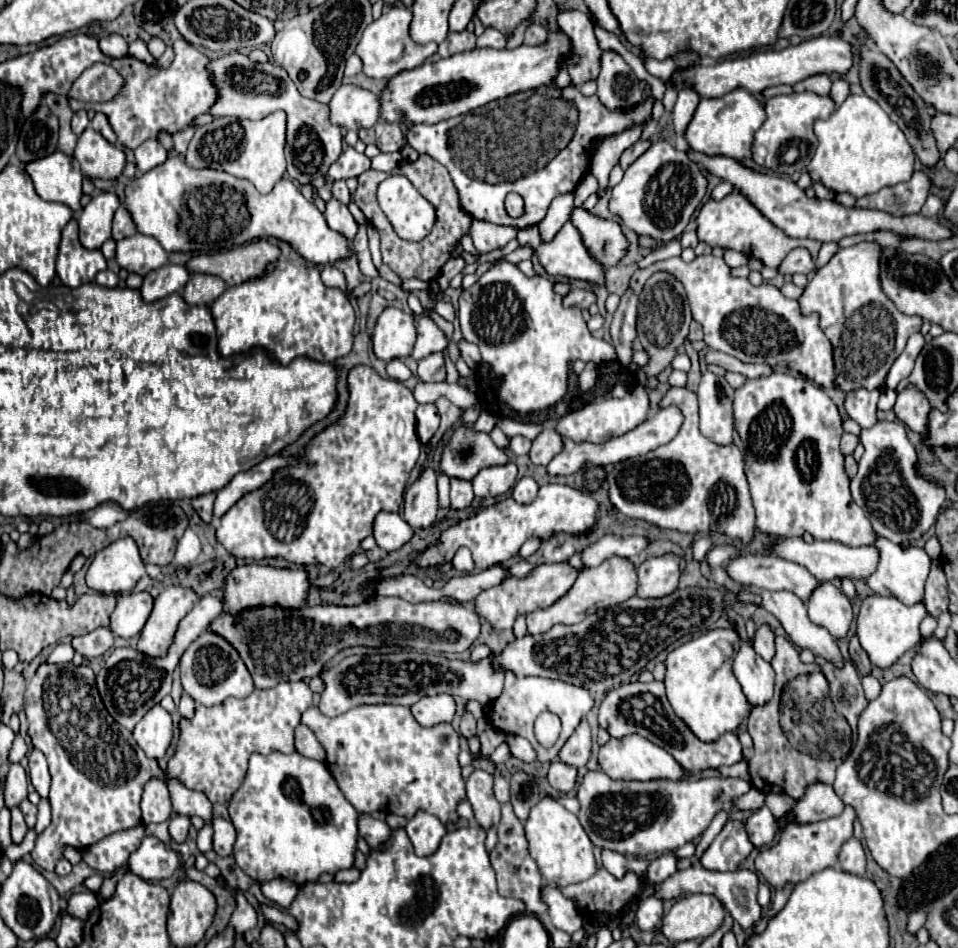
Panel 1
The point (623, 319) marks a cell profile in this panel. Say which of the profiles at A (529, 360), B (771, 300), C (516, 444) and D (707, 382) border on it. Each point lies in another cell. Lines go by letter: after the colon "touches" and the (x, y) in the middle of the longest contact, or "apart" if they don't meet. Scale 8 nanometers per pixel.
A: touches (614, 348)
B: touches (633, 292)
C: apart
D: apart

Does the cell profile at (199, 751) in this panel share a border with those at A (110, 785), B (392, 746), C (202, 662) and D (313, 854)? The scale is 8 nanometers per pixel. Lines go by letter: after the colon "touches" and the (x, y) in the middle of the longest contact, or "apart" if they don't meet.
A: touches (192, 790)
B: touches (304, 712)
C: touches (225, 699)
D: touches (248, 766)

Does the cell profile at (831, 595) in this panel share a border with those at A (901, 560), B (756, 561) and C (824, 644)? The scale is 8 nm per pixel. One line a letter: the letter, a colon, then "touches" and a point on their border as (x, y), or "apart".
A: apart
B: touches (813, 592)
C: touches (819, 625)

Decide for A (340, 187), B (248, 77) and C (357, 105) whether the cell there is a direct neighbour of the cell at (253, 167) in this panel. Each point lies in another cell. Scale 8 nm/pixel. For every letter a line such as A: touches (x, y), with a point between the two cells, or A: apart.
A: apart
B: touches (262, 118)
C: apart

